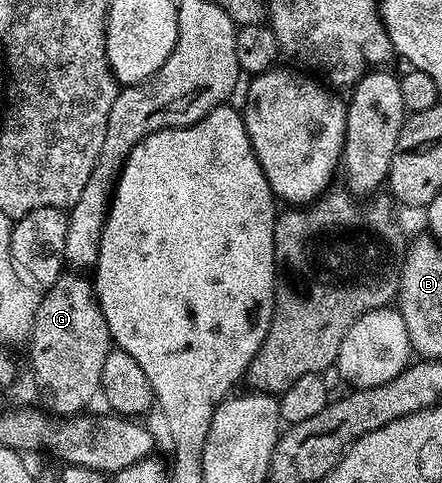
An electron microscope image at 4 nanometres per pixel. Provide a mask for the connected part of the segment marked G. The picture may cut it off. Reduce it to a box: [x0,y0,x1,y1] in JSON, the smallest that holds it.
[26,272,114,416]

